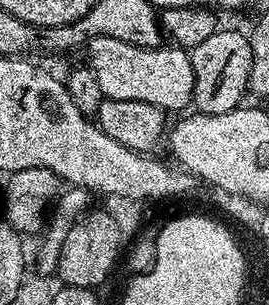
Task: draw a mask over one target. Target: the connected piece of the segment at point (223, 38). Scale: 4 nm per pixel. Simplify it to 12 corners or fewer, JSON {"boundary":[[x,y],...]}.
{"boundary":[[217,29],[190,48],[193,107],[229,113],[249,95],[251,40]]}

